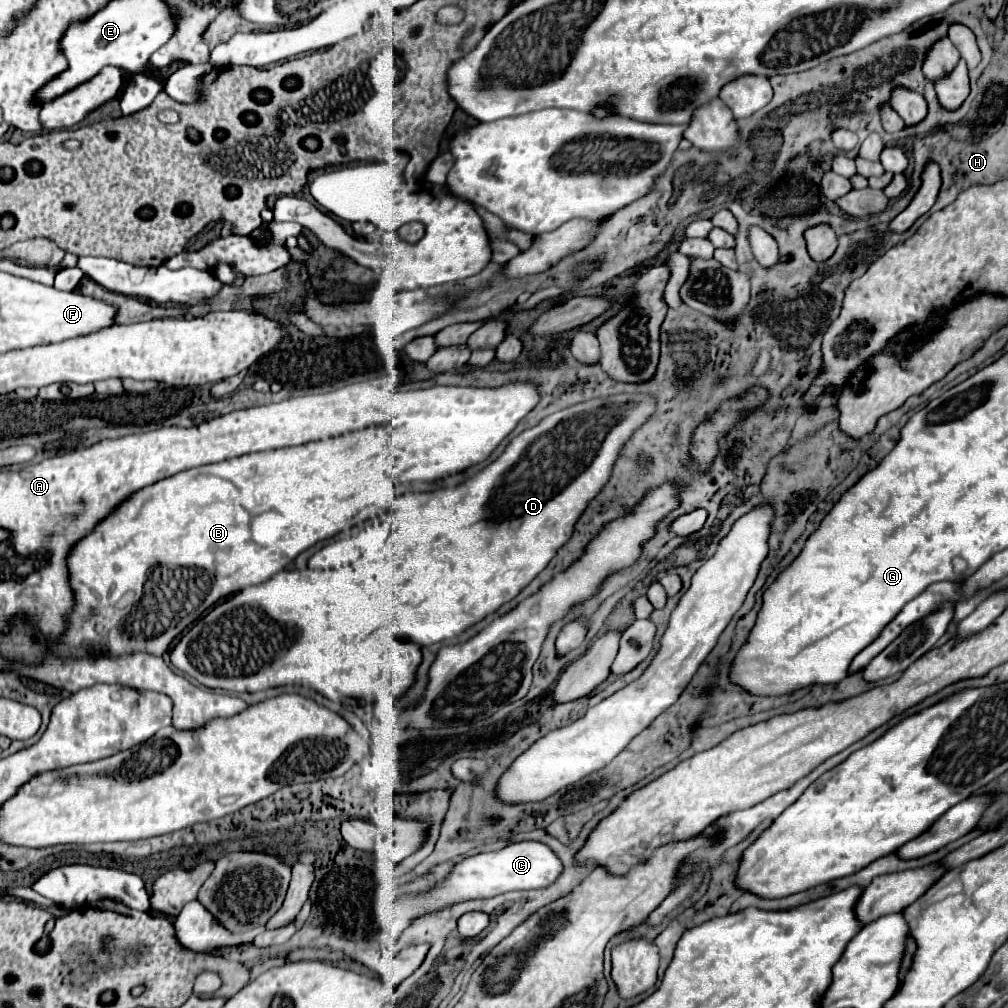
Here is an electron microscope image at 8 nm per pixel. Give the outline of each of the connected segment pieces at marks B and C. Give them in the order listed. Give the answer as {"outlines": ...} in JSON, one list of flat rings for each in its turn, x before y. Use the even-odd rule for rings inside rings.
{"outlines":[[[368,426,364,430,354,430,342,436,334,436,334,438,326,438,326,440,318,440,318,442,308,442,308,444,300,444,296,448,280,448,280,450,266,450,260,454,246,454,242,458,234,458,228,462,220,462,220,464,212,464,212,466,200,466,200,468,190,468,180,472,178,476,170,476,166,480,160,480,144,490,138,490,136,494,132,494,130,500,122,502,122,506,116,508,114,514,110,514,108,518,104,518,90,536,86,536,80,544,76,544,68,556,68,568,70,568,70,586,74,590,74,598,76,598,76,606,74,612,68,618,68,630,62,636,60,644,56,646,56,652,62,656,88,656,88,652,108,652,112,650,112,654,130,654,136,650,148,650,156,656,162,656,162,652,168,650,170,642,178,637,186,629,188,624,192,624,194,620,198,620,206,610,208,610,208,600,210,606,214,606,220,598,228,598,240,590,244,590,246,586,252,584,260,584,264,580,268,580,272,574,280,572,286,568,286,564,290,564,300,552,304,552,306,548,314,546,320,540,332,538,338,532,344,532,364,520,370,520,374,516,382,516,384,512,390,510,394,498,396,498,396,488,394,482,390,478,388,472,388,464,382,462,382,444,386,442,384,438,392,434,390,426],[158,582,164,582,168,588,158,590]],[[514,842,508,844,502,850,484,852,476,856,468,856,462,862,458,862,452,872,438,882,436,886,418,892,418,894,402,894,398,900,390,906,386,906,386,916,378,914,380,930,388,934,390,940,398,940,400,934,418,918,412,918,412,910,426,908,432,912,444,910,448,906,466,902,466,900,478,900,478,898,492,898,510,890,530,890,530,888,544,888,552,884,562,870,562,862,558,856,542,842]]]}

